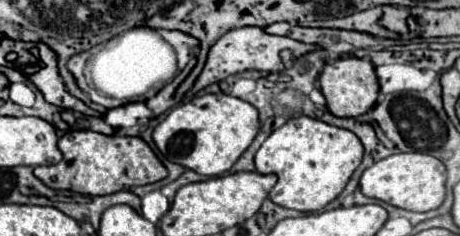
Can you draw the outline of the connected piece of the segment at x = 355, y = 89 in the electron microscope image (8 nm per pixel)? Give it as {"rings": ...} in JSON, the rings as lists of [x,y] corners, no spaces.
{"rings":[[[341,58],[323,68],[319,74],[319,88],[327,100],[327,108],[331,114],[341,118],[353,118],[369,112],[379,96],[379,80],[375,74],[375,66],[371,60],[361,58]]]}

